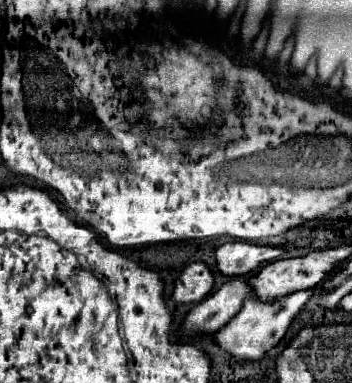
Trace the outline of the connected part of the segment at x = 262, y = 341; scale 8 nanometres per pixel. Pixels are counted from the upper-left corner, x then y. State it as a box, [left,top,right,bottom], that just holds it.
[214,288,314,360]

